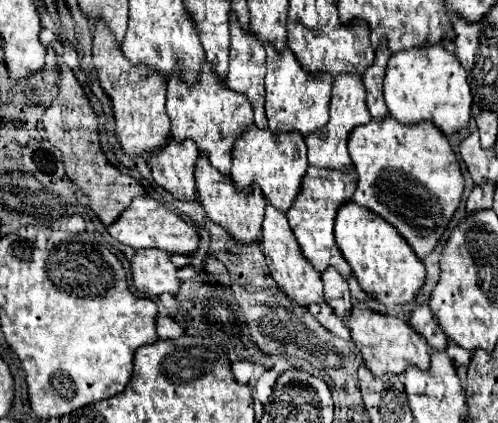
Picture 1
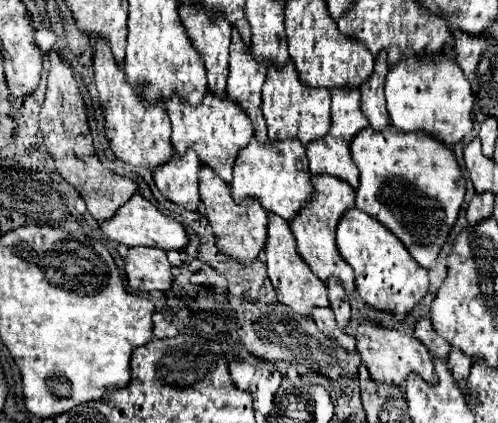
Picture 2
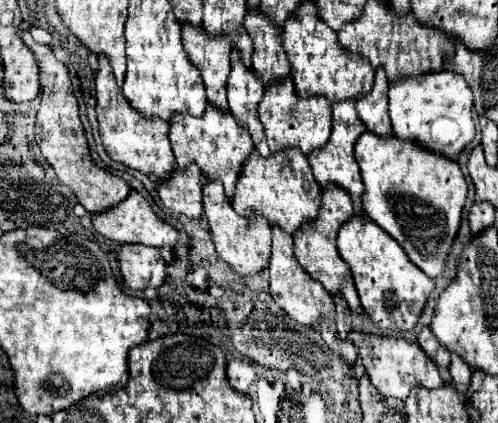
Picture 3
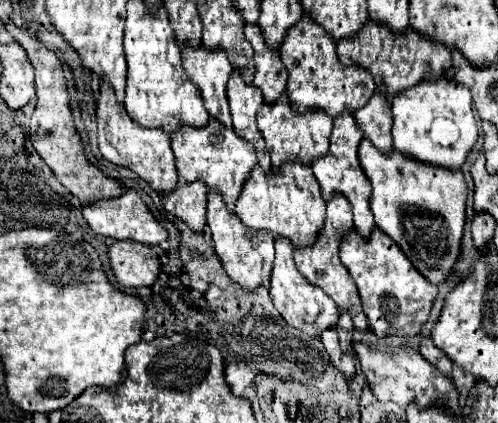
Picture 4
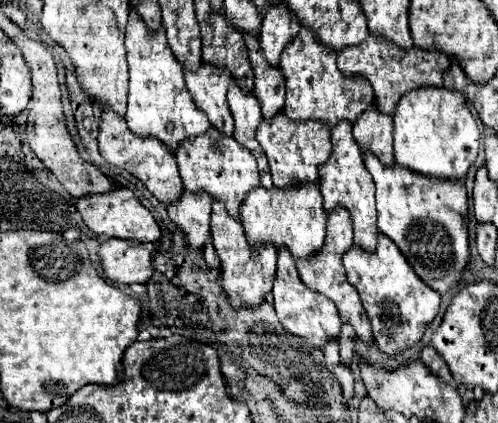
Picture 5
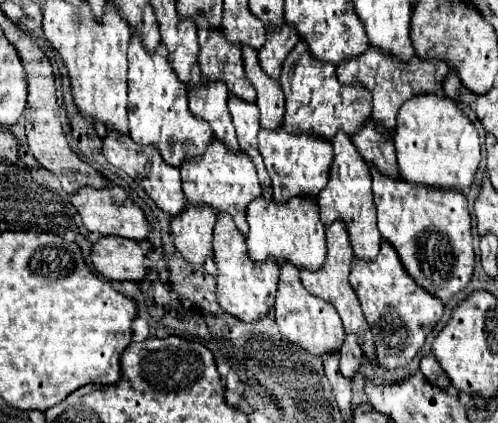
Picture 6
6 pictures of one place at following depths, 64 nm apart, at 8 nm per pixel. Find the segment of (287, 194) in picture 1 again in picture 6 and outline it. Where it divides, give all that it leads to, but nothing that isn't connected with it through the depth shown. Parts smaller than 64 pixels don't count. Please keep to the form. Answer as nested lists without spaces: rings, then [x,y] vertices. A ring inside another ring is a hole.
[[[258,196],[246,208],[246,220],[250,226],[246,244],[248,254],[254,262],[262,262],[266,258],[274,258],[278,262],[288,260],[298,268],[318,270],[326,258],[326,234],[324,224],[320,224],[320,208],[316,200],[304,200],[304,196],[292,196],[292,200],[284,204],[276,204],[276,200],[264,200]]]

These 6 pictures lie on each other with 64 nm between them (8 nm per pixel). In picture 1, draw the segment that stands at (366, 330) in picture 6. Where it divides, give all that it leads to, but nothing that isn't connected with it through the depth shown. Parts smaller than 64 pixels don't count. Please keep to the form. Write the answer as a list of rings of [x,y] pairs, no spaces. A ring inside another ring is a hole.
[[[310,164],[304,174],[296,202],[292,202],[292,208],[286,212],[290,228],[294,230],[294,236],[302,248],[302,254],[312,262],[312,266],[318,272],[324,272],[328,266],[338,268],[338,272],[344,278],[348,278],[352,272],[348,262],[344,260],[340,248],[334,242],[334,218],[336,218],[336,210],[340,208],[340,204],[344,204],[352,198],[354,188],[356,188],[354,166],[344,168],[344,172],[332,172],[332,170],[316,168]]]

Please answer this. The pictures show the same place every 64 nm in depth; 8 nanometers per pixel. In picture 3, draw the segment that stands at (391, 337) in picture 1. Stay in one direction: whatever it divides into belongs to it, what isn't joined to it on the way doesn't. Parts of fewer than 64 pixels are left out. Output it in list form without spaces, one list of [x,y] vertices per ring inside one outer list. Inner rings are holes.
[[[350,330],[348,338],[354,342],[358,356],[364,362],[364,368],[370,376],[370,382],[378,388],[382,396],[394,396],[404,400],[414,386],[426,386],[426,388],[440,388],[444,384],[436,364],[432,364],[430,356],[424,354],[418,342],[410,342],[406,338],[386,338],[378,334],[364,334]]]

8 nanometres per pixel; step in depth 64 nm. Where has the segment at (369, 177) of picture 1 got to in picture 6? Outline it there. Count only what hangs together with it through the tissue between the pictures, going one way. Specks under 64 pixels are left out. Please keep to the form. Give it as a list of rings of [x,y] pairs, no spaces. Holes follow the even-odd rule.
[[[370,166],[370,174],[374,178],[374,204],[378,210],[378,230],[382,238],[396,248],[406,272],[414,278],[416,284],[420,284],[432,296],[438,296],[442,302],[448,302],[468,284],[474,272],[474,250],[466,196],[462,192],[434,192],[434,188],[416,188],[414,184],[404,184],[400,178],[378,172],[376,166]]]

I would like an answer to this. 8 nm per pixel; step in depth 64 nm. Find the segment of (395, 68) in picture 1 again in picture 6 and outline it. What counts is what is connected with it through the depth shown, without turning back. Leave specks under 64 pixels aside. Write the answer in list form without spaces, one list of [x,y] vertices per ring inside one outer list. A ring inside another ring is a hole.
[[[414,96],[406,100],[396,118],[394,146],[400,176],[414,184],[464,192],[480,164],[480,140],[472,120],[448,96]]]

